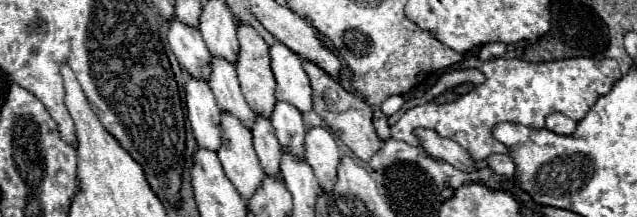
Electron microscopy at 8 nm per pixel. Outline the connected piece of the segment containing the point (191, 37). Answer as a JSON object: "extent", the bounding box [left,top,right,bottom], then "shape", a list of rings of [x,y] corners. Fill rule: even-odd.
{"extent":[167,19,211,79],"shape":[[[171,19],[167,21],[167,39],[169,39],[169,45],[179,61],[179,65],[199,77],[199,79],[209,79],[209,73],[211,73],[211,55],[209,55],[209,49],[205,47],[205,41],[199,33],[197,27],[189,27],[185,23],[181,23],[179,19]]]}

